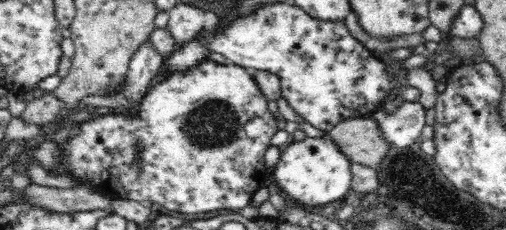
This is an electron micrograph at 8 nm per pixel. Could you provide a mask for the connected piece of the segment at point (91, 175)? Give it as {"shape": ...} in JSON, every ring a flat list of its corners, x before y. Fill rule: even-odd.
{"shape":[[207,60,155,81,143,106,138,107,138,116,107,113,78,125,79,135,62,142,64,157,69,162,71,176,112,199,150,200,180,214,240,210,249,205,253,192,265,185,270,175,264,152,272,145,272,136,279,129,268,103,253,70],[136,149,142,149,138,161,133,155]]}

